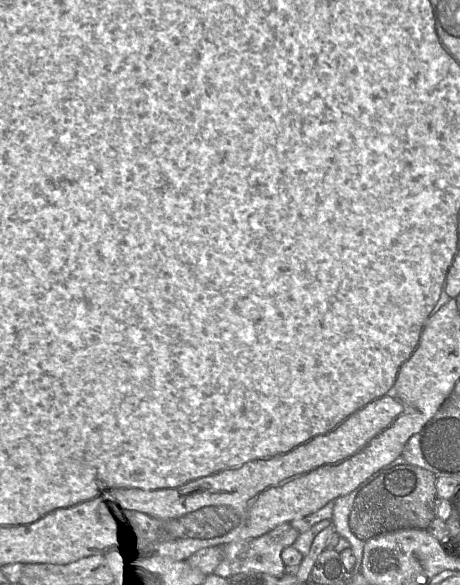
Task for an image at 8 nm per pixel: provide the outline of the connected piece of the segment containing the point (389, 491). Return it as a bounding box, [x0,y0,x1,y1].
[349,463,436,540]

